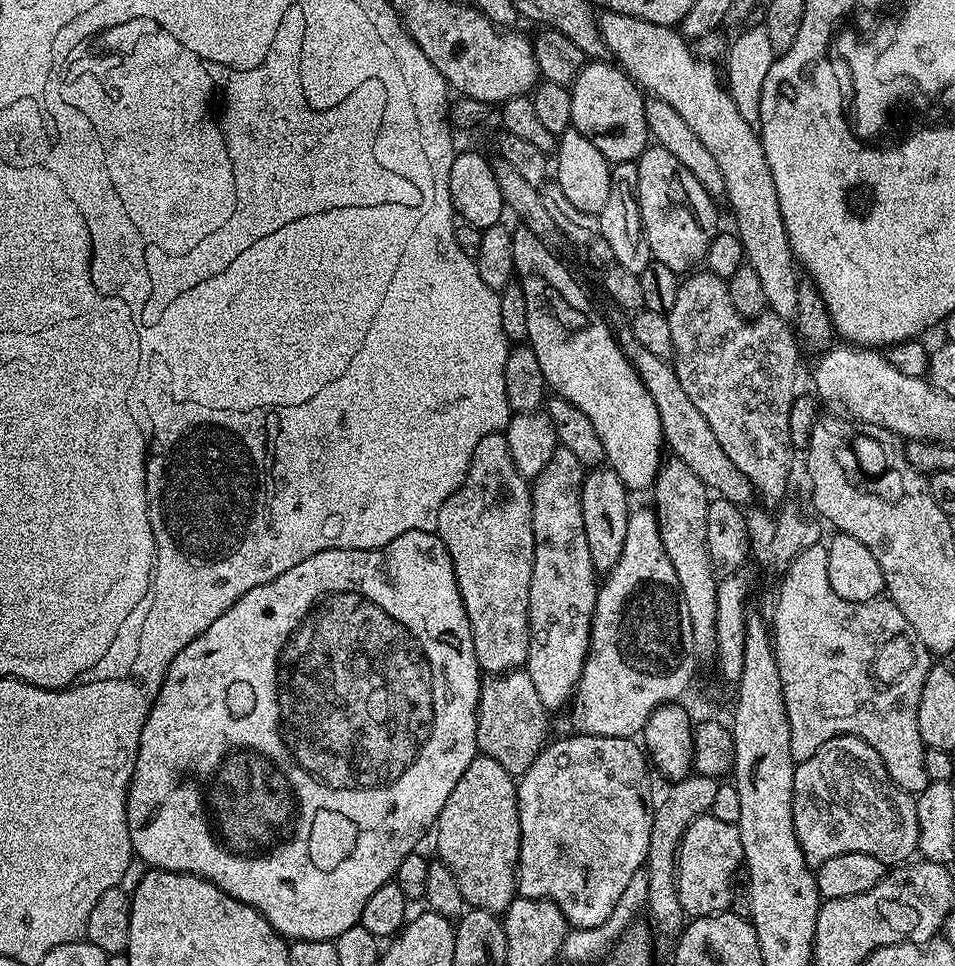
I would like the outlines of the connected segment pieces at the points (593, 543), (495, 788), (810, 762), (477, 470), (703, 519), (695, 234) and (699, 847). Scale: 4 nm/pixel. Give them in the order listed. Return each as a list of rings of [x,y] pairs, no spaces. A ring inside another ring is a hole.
[[[596,466],[585,471],[582,482],[582,526],[586,526],[586,542],[590,546],[590,562],[596,567],[597,573],[607,574],[618,566],[618,558],[622,558],[622,545],[626,543],[626,522],[630,505],[628,505],[630,490],[618,478],[611,466]]]
[[[477,754],[470,766],[466,766],[466,774],[458,778],[458,786],[454,786],[450,798],[446,798],[446,806],[442,806],[442,814],[435,822],[434,836],[436,832],[439,863],[445,864],[454,874],[465,905],[503,914],[518,895],[516,868],[520,865],[520,815],[516,786],[514,777],[502,770],[494,758]]]
[[[857,736],[830,738],[810,758],[797,763],[792,817],[809,866],[851,852],[870,854],[886,866],[900,866],[918,852],[915,799],[890,779],[874,746]]]
[[[503,432],[486,434],[486,438],[474,446],[474,458],[470,462],[464,485],[453,496],[446,498],[446,502],[442,502],[434,531],[442,538],[452,559],[458,590],[470,618],[470,634],[481,673],[499,674],[523,669],[527,665],[530,650],[528,607],[530,578],[534,570],[532,489],[518,466],[514,466],[514,458],[510,458],[510,446]]]
[[[668,458],[661,463],[656,483],[650,489],[656,499],[654,511],[660,524],[662,546],[678,574],[678,586],[690,613],[690,630],[694,634],[697,657],[712,656],[716,651],[716,619],[718,618],[718,573],[707,550],[707,508],[710,489],[699,480],[686,463]]]
[[[657,144],[649,145],[645,148],[643,154],[636,161],[638,164],[638,188],[637,196],[639,198],[640,216],[643,219],[644,233],[647,236],[648,245],[651,248],[653,259],[656,259],[664,266],[677,274],[689,271],[705,259],[706,253],[713,242],[713,238],[719,229],[718,214],[716,212],[717,204],[715,199],[709,194],[704,186],[698,181],[698,178],[678,161],[674,154]]]
[[[711,814],[694,818],[694,822],[690,822],[686,834],[682,834],[680,852],[676,855],[676,890],[680,909],[683,910],[685,917],[717,916],[720,912],[729,911],[732,906],[732,893],[734,891],[732,879],[735,878],[736,871],[741,871],[743,862],[742,838],[736,825],[722,822],[722,818]]]

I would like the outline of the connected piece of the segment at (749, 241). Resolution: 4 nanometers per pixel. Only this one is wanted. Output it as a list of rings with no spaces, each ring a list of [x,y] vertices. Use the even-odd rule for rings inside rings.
[[[607,10],[601,11],[598,19],[604,45],[619,67],[623,68],[649,97],[670,102],[670,106],[674,106],[674,110],[682,114],[682,119],[689,124],[690,130],[698,134],[698,139],[706,145],[706,150],[714,154],[714,162],[718,162],[718,170],[722,170],[724,196],[732,207],[733,218],[736,219],[734,231],[744,247],[746,263],[762,281],[764,303],[774,314],[785,318],[795,317],[798,302],[798,268],[790,250],[782,210],[778,206],[778,190],[774,190],[774,178],[766,162],[766,150],[760,141],[759,131],[750,122],[746,122],[742,114],[738,114],[738,106],[734,106],[734,100],[723,84],[721,73],[720,76],[716,73],[717,65],[711,60],[701,60],[696,55],[693,45],[681,36],[675,27],[646,22],[640,16],[623,16]]]

